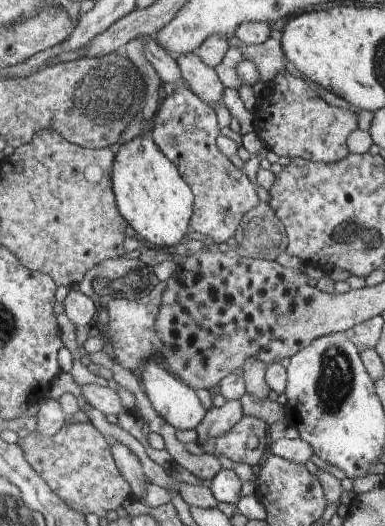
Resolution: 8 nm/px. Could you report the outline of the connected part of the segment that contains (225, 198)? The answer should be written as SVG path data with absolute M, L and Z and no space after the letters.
M177 83L170 96L162 97L160 110L153 119L150 135L161 151L179 167L181 175L195 193L196 211L190 227L203 237L209 236L215 244L234 237L237 227L249 211L261 203L257 187L241 169L237 169L217 143L222 127L217 123L213 107L191 88Z

